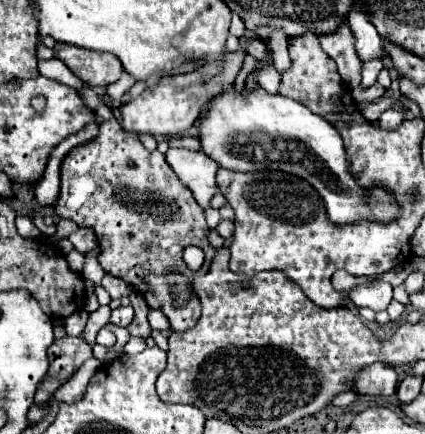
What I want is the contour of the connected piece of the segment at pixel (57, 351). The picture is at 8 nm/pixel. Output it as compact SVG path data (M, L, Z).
M64 336L52 342L52 346L48 348L48 358L50 358L50 368L48 374L44 376L44 382L40 382L36 390L36 398L34 398L36 406L46 406L52 400L54 392L66 380L70 380L74 372L88 358L92 358L92 348L82 338Z

